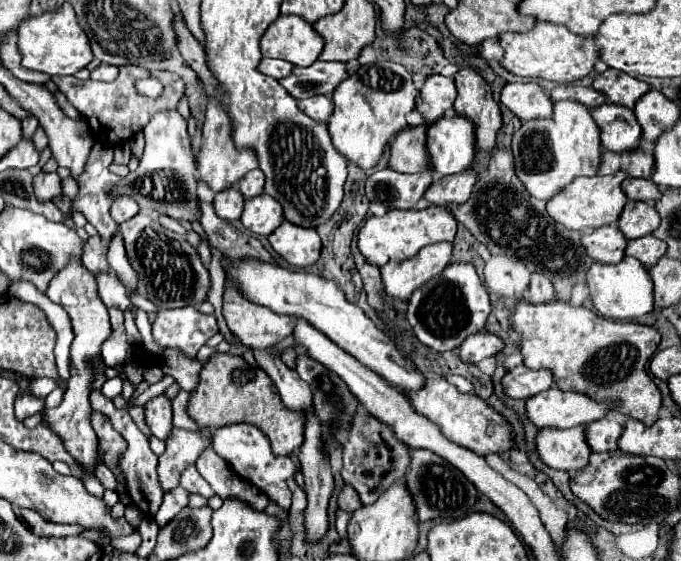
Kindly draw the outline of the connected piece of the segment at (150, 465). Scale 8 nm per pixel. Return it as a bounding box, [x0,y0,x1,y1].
[90,375,175,515]

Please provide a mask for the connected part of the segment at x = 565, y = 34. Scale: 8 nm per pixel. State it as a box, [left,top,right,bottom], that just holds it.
[500,21,600,83]

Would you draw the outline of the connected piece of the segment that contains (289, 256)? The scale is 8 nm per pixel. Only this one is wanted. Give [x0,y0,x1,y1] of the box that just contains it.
[270,221,320,267]

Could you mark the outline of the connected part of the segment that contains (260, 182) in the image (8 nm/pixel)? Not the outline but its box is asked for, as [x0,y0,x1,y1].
[240,169,264,199]

